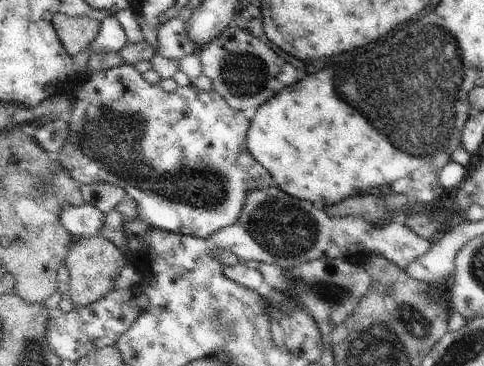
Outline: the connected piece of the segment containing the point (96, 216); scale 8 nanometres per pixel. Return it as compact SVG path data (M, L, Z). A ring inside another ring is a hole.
M84 203L79 206L74 207L73 205L67 205L60 212L60 223L74 236L82 237L92 237L97 235L99 229L104 225L105 215L96 209L93 205L89 203Z

